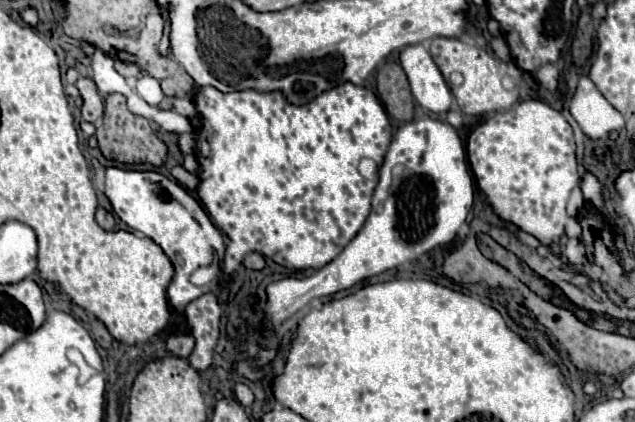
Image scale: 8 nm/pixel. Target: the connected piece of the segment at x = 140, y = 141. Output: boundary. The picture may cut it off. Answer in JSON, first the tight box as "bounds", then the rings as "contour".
{"bounds":[96,93,168,165],"contour":[[[110,93],[106,97],[106,107],[104,107],[104,117],[96,125],[96,139],[102,155],[112,161],[120,163],[150,163],[150,165],[164,165],[168,157],[168,147],[164,145],[162,139],[158,139],[156,131],[152,129],[150,121],[142,117],[134,117],[128,107],[126,107],[126,97],[122,93]]]}

